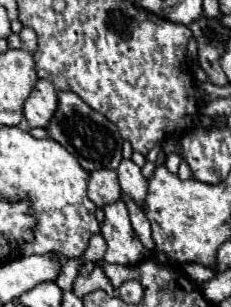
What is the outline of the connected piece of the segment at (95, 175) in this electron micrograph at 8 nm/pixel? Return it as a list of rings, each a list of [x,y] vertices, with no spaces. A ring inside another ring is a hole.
[[[98,169],[90,173],[88,181],[88,197],[96,207],[104,207],[110,203],[116,203],[120,199],[120,185],[118,175],[112,169]]]

